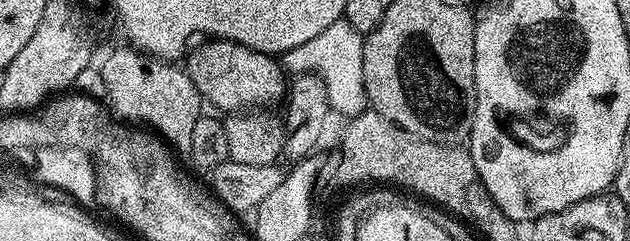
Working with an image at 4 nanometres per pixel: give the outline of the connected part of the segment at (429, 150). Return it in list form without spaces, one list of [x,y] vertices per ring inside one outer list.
[[[371,109],[351,116],[347,123],[348,128],[340,139],[340,152],[337,153],[336,160],[329,167],[327,164],[323,168],[324,179],[328,178],[336,187],[350,187],[348,189],[355,188],[355,183],[368,183],[364,185],[387,185],[401,192],[413,191],[414,194],[428,199],[424,201],[443,209],[460,209],[465,206],[467,189],[478,179],[471,151],[460,145],[435,143],[426,141],[414,133],[406,133],[406,129],[394,125],[389,119]]]

